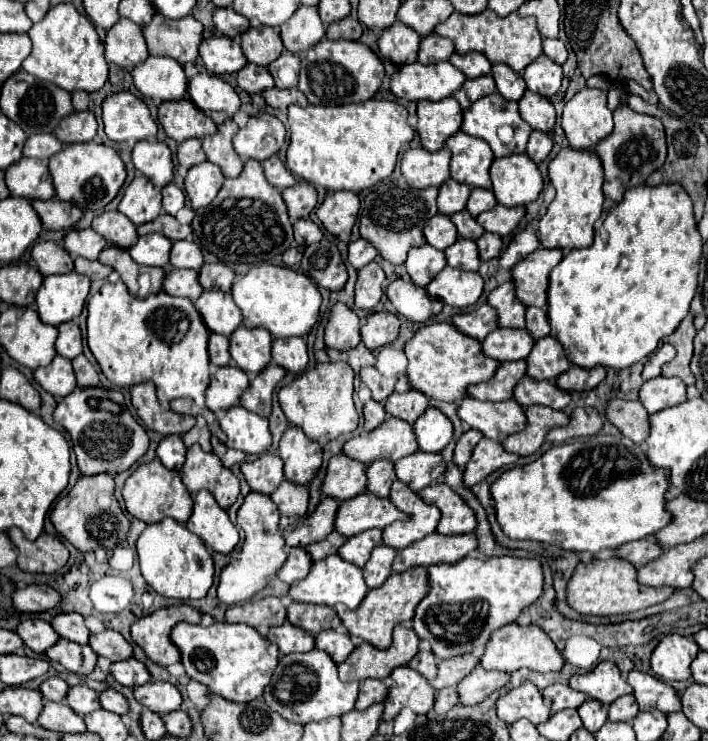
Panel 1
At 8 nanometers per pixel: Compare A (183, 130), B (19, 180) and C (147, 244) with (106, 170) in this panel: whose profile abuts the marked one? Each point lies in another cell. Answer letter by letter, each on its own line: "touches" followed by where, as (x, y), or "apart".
A: apart
B: touches (51, 178)
C: apart

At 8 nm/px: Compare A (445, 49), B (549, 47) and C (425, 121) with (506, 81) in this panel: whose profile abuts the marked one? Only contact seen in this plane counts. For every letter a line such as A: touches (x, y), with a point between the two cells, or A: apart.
A: apart
B: apart
C: apart

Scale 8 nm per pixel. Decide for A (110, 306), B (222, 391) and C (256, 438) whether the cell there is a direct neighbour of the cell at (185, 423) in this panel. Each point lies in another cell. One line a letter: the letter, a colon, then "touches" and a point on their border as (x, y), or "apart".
A: touches (154, 387)
B: apart
C: apart

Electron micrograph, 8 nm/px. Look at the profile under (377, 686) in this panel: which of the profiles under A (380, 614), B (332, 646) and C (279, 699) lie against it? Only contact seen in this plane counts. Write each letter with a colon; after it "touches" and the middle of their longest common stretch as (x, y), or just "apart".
A: apart
B: apart
C: touches (357, 695)

